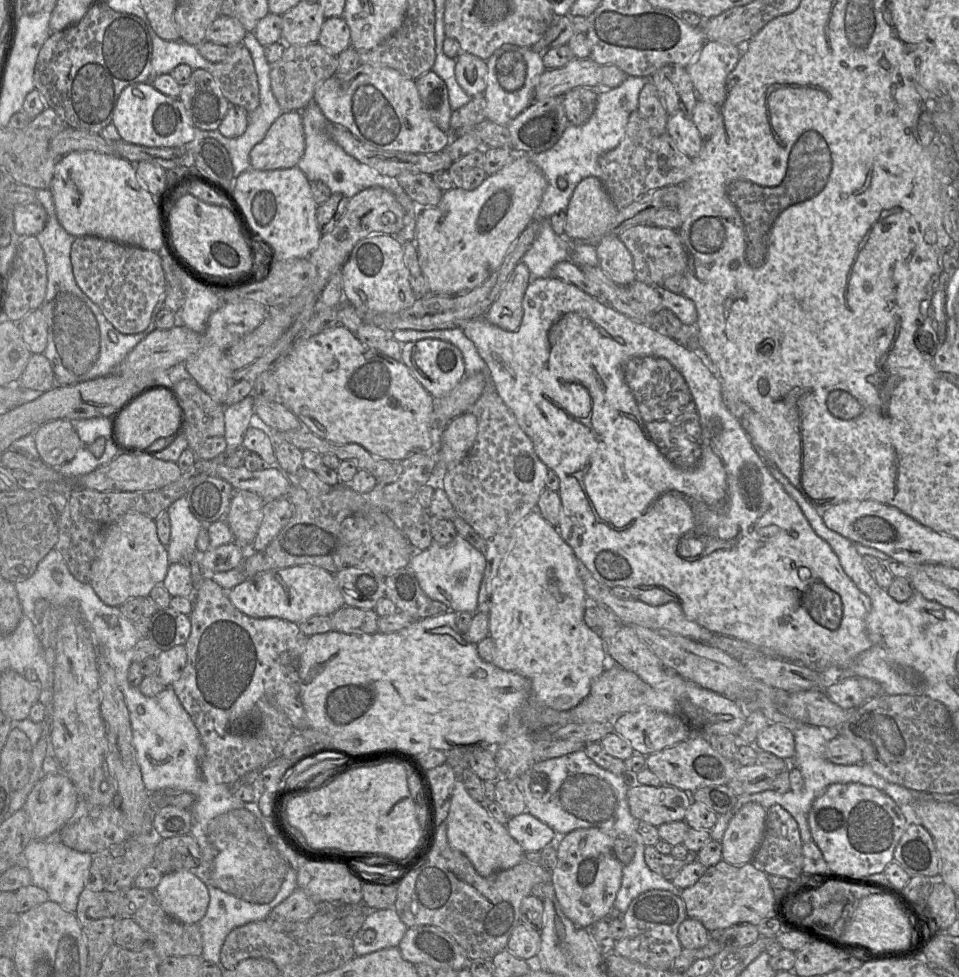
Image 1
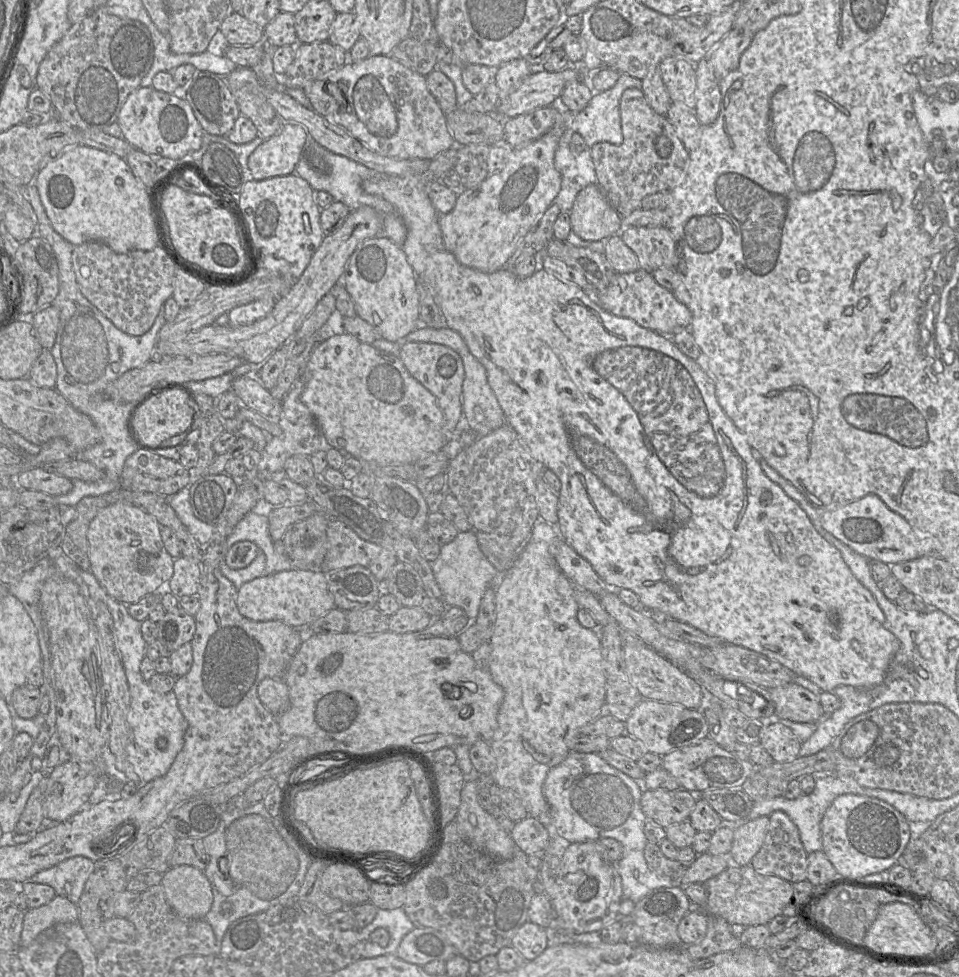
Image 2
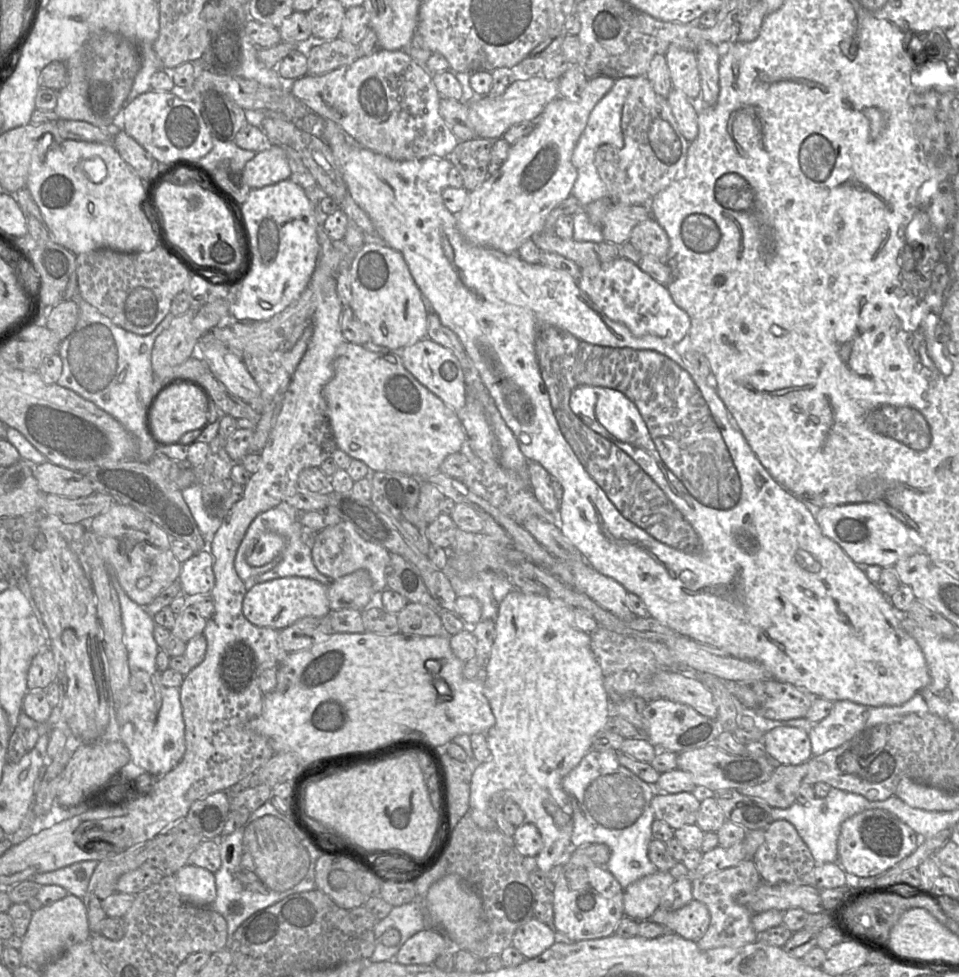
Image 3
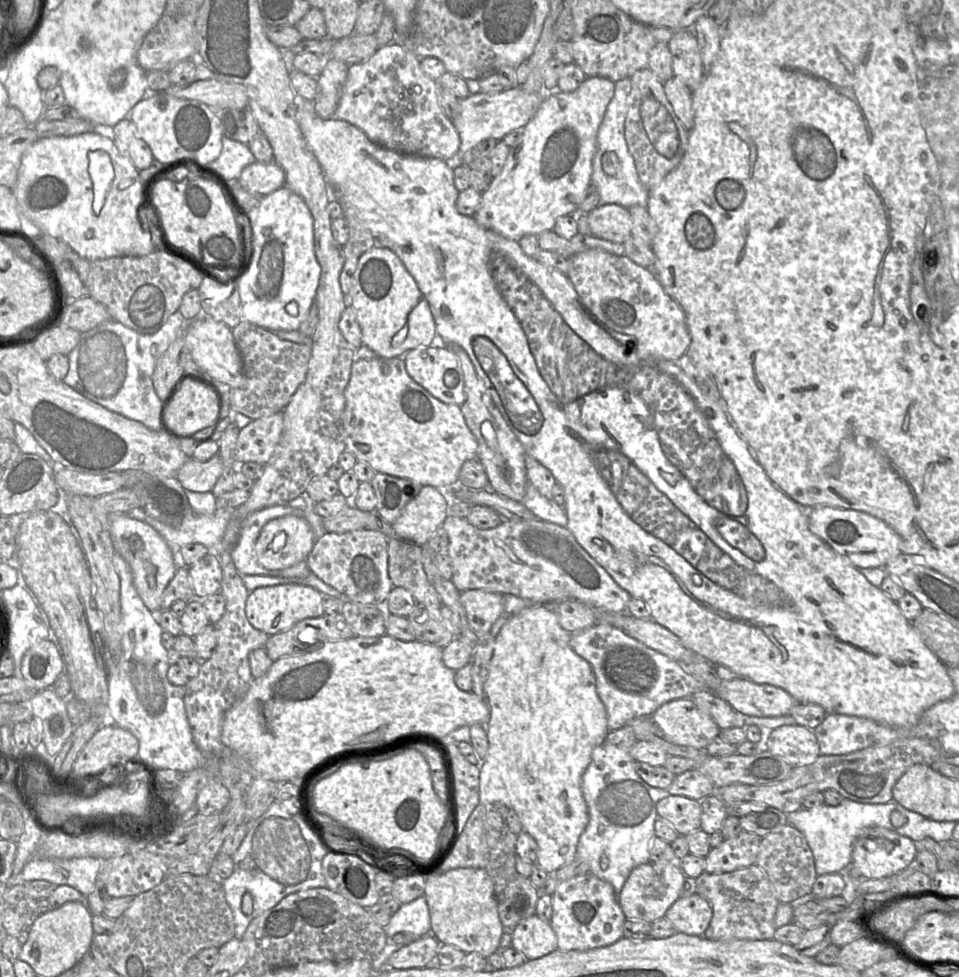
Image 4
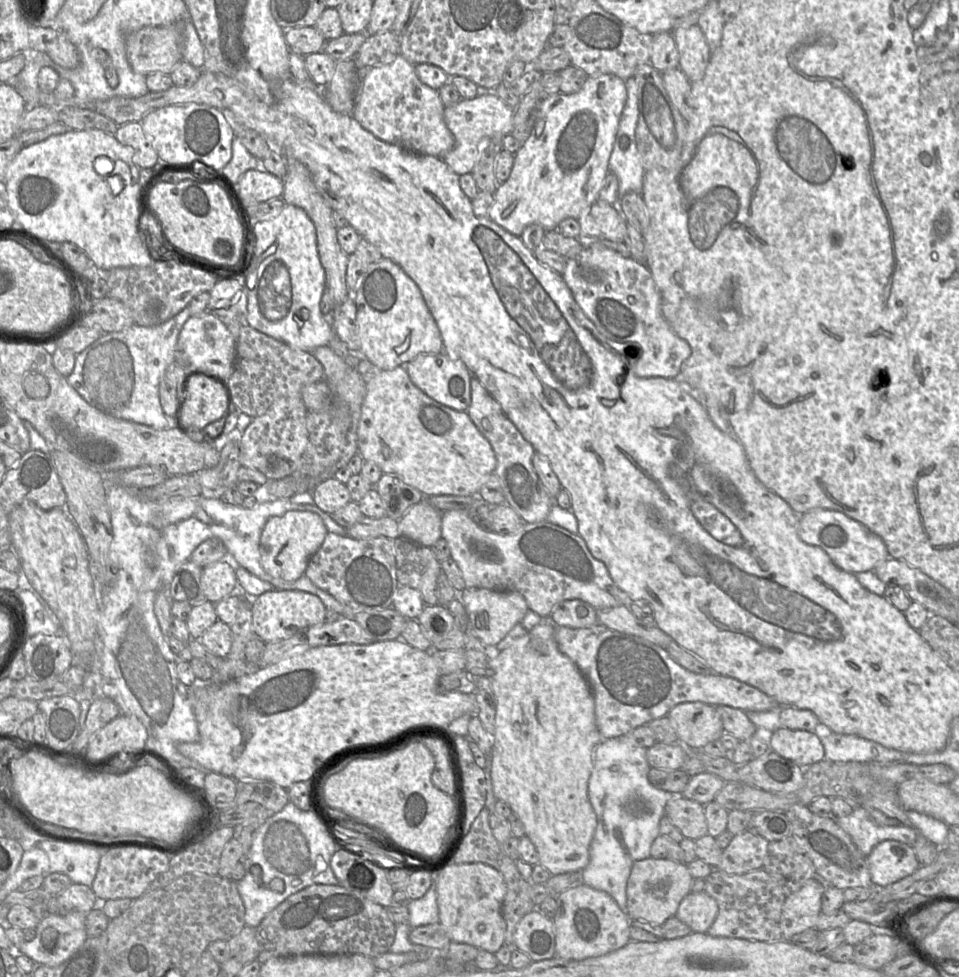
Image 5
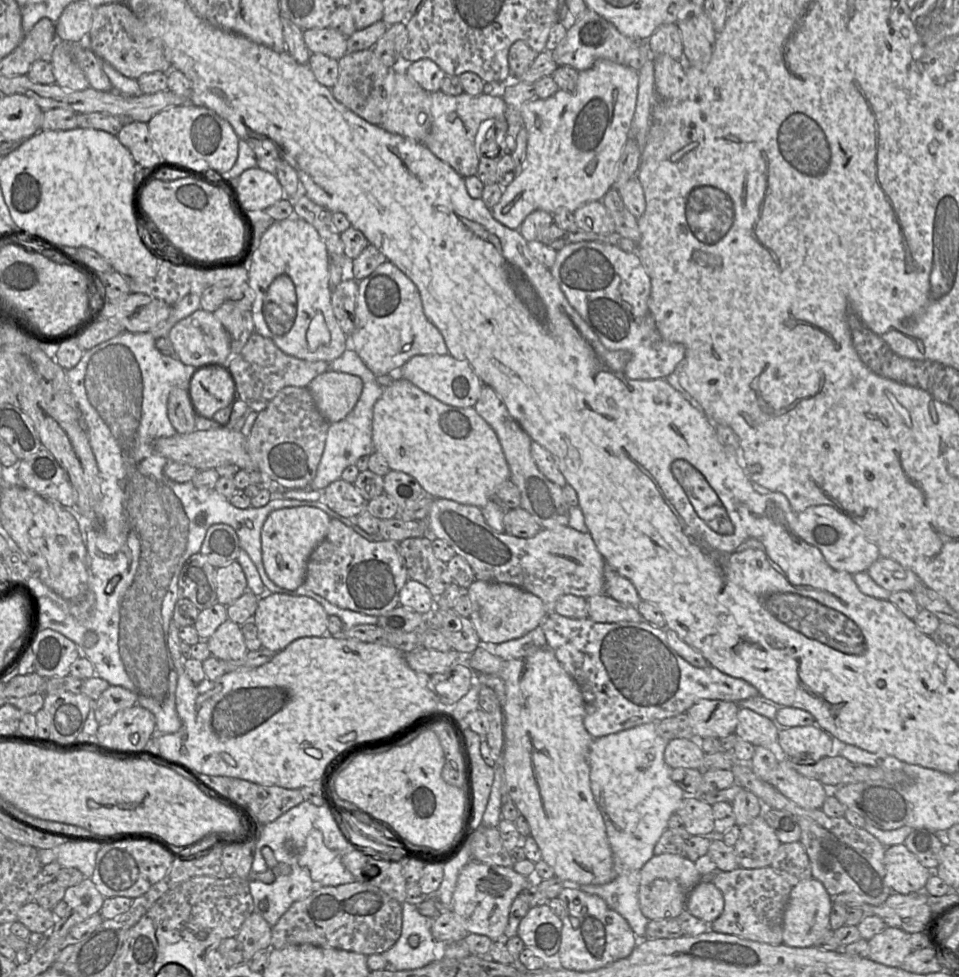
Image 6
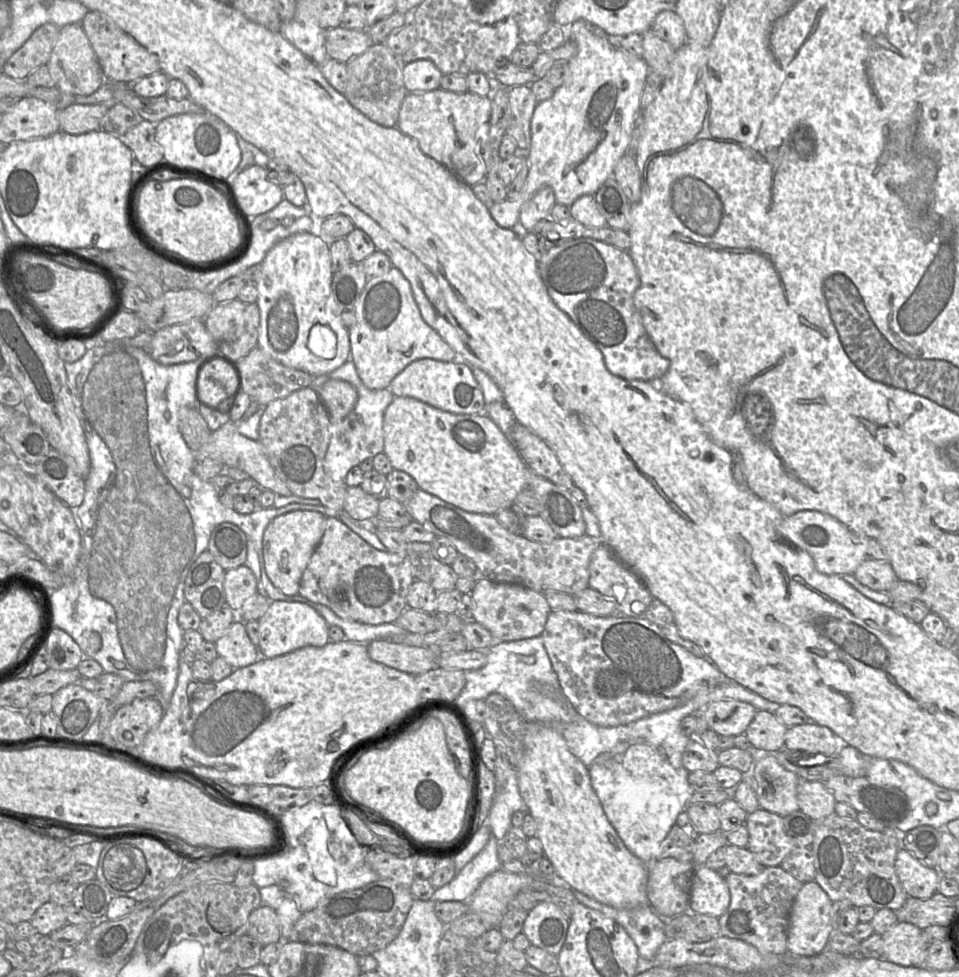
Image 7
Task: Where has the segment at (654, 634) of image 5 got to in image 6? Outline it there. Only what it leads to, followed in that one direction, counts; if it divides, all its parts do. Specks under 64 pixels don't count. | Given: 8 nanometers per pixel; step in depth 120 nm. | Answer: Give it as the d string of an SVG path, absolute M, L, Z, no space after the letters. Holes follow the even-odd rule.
M605 593L586 598L588 618L600 623L644 620L633 606L616 601Z

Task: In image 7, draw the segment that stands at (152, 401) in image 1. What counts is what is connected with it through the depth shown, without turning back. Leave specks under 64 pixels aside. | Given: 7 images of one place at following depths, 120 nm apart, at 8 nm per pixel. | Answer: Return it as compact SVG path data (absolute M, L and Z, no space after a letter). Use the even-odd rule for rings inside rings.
M222 359L201 366L196 389L199 402L212 408L217 408L223 400L240 390L235 371Z

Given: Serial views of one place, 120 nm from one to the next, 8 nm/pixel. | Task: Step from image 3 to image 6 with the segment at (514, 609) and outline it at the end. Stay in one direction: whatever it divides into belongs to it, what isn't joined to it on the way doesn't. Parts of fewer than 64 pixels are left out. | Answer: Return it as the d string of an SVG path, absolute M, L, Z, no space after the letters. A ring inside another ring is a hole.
M481 643L470 656L465 656L463 658L463 662L466 662L476 673L497 675L504 681L506 688L506 702L503 707L503 769L505 773L505 791L508 797L512 799L517 806L520 814L528 821L531 829L530 835L535 839L541 850L542 860L554 870L555 876L562 881L572 881L580 885L603 885L612 881L615 877L613 852L608 840L605 822L595 801L590 782L589 751L594 738L584 726L584 700L577 682L565 671L554 653L548 647L543 647L523 658L505 660L486 651L483 647L483 643Z

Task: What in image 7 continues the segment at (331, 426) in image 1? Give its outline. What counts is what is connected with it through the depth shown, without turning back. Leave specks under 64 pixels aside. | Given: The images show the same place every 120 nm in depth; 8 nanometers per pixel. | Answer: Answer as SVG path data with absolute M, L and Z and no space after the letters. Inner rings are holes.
M395 396L384 413L383 418L383 435L384 450L383 452L389 457L393 469L401 470L408 473L418 484L419 488L427 493L435 495L443 501L450 503L467 512L478 514L494 515L497 511L506 508L512 508L517 495L525 488L528 488L528 467L514 444L500 430L500 428L486 415L467 415L453 414L432 407L422 401L411 397Z

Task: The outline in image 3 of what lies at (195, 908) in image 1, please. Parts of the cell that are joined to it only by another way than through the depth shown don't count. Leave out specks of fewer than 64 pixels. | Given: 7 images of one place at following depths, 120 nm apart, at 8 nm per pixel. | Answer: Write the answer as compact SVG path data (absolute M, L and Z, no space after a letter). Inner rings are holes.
M188 863L174 876L176 890L184 901L198 907L211 907L216 899L216 883L213 873Z

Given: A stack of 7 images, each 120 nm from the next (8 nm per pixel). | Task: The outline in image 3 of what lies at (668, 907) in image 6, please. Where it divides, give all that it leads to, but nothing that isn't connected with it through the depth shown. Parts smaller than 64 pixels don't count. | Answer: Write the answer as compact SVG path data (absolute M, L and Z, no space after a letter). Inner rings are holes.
M657 871L630 884L623 894L625 915L638 921L649 919L675 880L671 874Z

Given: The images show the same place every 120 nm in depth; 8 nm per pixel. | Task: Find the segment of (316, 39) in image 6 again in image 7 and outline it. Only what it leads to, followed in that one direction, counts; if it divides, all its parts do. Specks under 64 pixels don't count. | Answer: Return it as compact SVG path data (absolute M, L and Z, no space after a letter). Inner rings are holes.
M342 26L325 33L325 48L331 59L347 63L373 45L367 30L353 30Z

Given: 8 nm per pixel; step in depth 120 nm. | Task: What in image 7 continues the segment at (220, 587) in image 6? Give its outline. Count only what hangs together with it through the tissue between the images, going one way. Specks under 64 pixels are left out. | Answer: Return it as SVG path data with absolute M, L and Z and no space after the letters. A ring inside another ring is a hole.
M245 565L225 573L224 590L226 604L235 612L258 593L258 582L252 571Z

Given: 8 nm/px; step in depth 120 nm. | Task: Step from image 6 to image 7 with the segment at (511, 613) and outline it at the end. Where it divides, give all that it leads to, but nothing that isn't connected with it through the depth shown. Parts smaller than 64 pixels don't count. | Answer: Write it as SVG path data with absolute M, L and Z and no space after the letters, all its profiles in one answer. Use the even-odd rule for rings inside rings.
M482 578L476 582L470 595L474 602L473 620L491 632L494 644L541 636L552 611L544 594L519 584Z

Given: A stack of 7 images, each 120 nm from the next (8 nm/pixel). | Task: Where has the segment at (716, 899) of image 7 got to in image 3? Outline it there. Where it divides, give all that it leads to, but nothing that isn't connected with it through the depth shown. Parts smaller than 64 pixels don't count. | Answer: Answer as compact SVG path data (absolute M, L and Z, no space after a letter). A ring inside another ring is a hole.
M693 899L682 908L666 911L658 908L647 920L663 925L667 931L697 942L706 933L711 916L707 906Z

